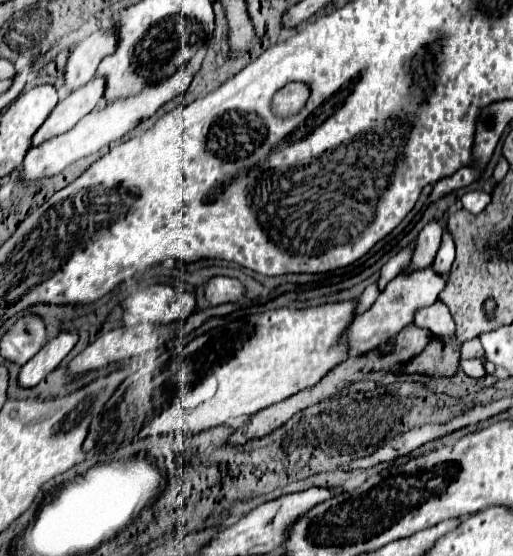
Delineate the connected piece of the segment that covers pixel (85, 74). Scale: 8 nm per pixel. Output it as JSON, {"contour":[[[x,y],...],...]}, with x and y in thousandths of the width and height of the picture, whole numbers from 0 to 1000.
{"contour":[[[199,49],[195,56],[179,59],[172,70],[164,70],[136,95],[136,103],[129,110],[129,131],[125,131],[129,167],[168,153],[183,138],[191,113],[211,95],[222,95],[222,88],[226,88],[226,59],[214,49]]]}

